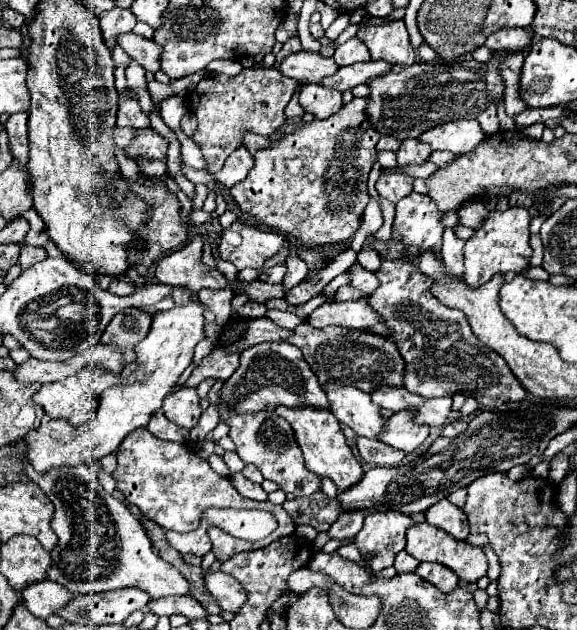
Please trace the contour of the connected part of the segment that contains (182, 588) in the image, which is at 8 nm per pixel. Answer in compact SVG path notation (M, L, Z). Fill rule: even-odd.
M87 464L75 468L63 466L49 474L37 474L31 466L25 466L25 472L55 504L51 528L59 542L51 552L53 566L47 572L49 580L73 594L95 594L129 586L149 592L151 598L189 594L189 580L159 558L141 522L123 502L101 488L101 482Z

